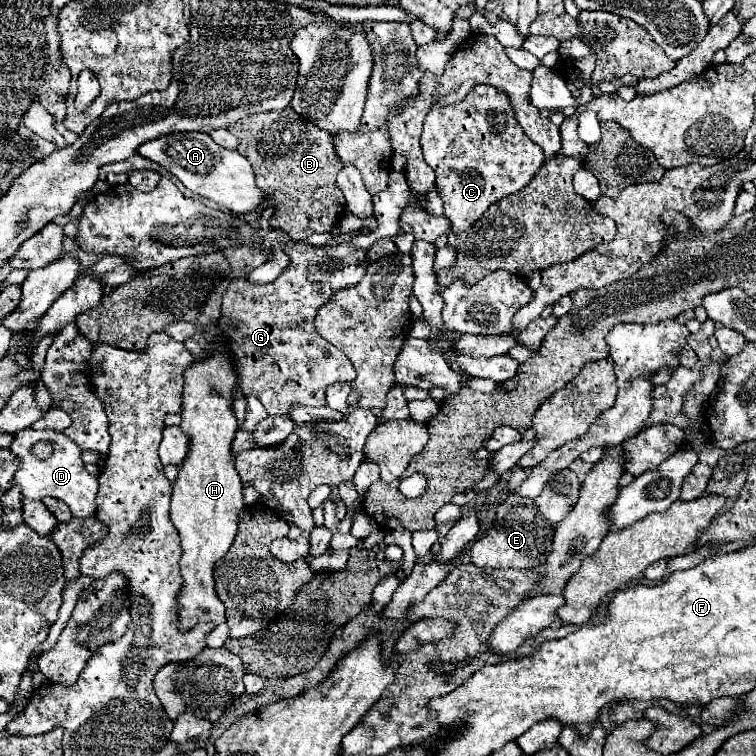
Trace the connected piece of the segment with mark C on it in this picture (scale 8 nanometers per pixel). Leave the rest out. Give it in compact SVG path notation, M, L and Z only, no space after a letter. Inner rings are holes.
M493 86L473 88L457 106L433 106L425 116L421 146L425 162L435 170L437 194L443 200L445 216L451 220L453 232L463 232L465 228L471 228L493 202L525 188L525 184L533 180L545 160L541 148L533 140L529 140L523 128L517 124L515 112L513 108L509 108L509 96Z

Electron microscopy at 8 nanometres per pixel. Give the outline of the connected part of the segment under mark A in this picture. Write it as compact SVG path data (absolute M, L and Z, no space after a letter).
M203 132L159 136L157 140L141 144L141 148L137 148L137 154L149 158L155 164L161 164L161 168L181 180L187 190L217 202L221 208L227 208L233 214L247 214L265 204L265 194L255 184L255 174L249 160L245 160L245 156L241 156L237 150L227 150L215 144Z

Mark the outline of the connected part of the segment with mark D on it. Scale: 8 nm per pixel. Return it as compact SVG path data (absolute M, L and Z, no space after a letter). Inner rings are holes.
M25 428L21 430L13 444L11 444L11 450L17 454L17 458L21 460L21 468L15 472L15 482L21 486L21 492L25 498L31 498L31 500L43 500L45 496L51 496L51 498L57 498L57 500L63 500L75 518L87 518L87 516L93 516L95 510L97 510L97 504L95 504L95 498L97 498L97 476L89 474L85 468L83 468L83 462L81 462L81 448L69 440L63 432L55 432L55 430L33 430L33 428ZM43 440L49 440L49 442L55 442L55 452L45 458L45 460L39 460L31 448L37 444L37 442L43 442Z

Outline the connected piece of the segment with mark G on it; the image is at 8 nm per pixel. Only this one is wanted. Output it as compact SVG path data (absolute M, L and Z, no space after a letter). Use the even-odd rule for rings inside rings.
M283 242L285 254L291 258L291 264L281 276L271 284L249 284L245 278L233 280L221 308L221 336L229 344L229 354L233 358L235 374L239 376L237 390L243 396L257 396L265 406L267 414L281 416L287 414L289 408L295 406L325 406L325 390L333 382L353 382L355 368L333 344L321 338L315 330L315 314L321 304L327 304L331 296L341 288L357 286L365 268L369 266L365 252L355 248L351 242L343 242L339 246L309 246L305 242Z

